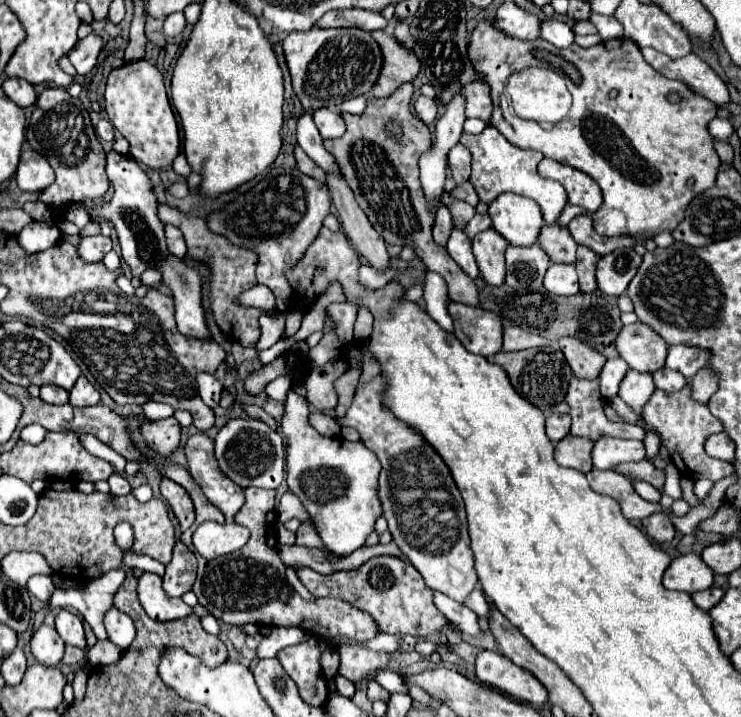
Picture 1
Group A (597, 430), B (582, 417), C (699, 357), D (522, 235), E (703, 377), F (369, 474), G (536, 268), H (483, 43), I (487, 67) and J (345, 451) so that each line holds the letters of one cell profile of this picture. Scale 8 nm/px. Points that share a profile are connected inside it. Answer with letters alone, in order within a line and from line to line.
A B
C
D
E
F J
G
H I

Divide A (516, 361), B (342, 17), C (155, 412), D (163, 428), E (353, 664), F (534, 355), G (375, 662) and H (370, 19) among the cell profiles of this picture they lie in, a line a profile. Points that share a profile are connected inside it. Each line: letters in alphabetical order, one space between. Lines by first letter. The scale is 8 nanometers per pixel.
A F
B H
C
D
E G

